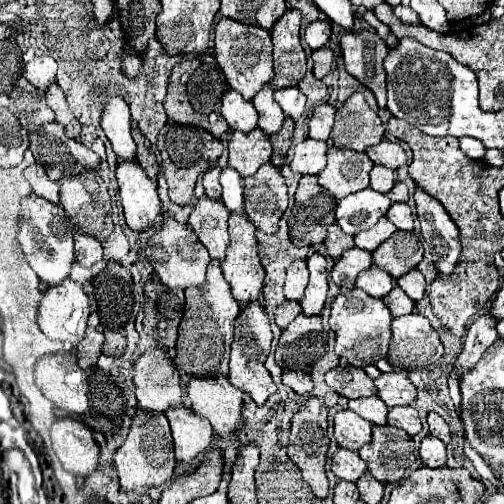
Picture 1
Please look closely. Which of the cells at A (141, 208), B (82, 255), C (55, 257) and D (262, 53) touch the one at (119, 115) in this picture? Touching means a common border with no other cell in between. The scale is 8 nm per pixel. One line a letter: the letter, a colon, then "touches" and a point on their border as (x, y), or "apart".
A: touches (127, 160)
B: apart
C: apart
D: apart

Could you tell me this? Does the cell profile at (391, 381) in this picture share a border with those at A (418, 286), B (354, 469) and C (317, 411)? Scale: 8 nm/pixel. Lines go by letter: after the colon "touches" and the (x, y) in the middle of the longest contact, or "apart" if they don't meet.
A: apart
B: apart
C: apart

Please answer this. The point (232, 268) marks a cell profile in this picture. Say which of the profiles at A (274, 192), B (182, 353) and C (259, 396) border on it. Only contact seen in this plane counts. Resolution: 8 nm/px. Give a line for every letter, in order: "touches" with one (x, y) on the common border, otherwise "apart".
A: touches (251, 222)
B: touches (229, 286)
C: touches (249, 303)

